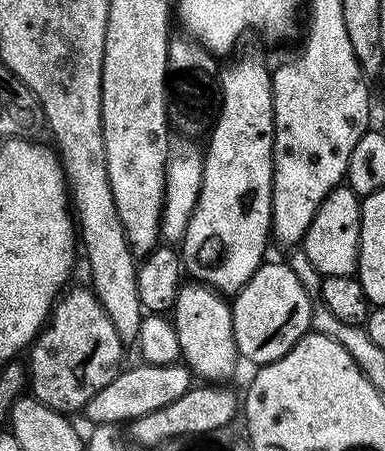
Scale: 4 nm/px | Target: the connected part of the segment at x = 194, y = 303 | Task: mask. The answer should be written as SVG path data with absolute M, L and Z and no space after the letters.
M191 282L180 287L175 307L173 323L180 338L182 363L203 382L223 382L226 376L235 372L235 339L233 338L233 318L231 304L220 293L198 283Z

